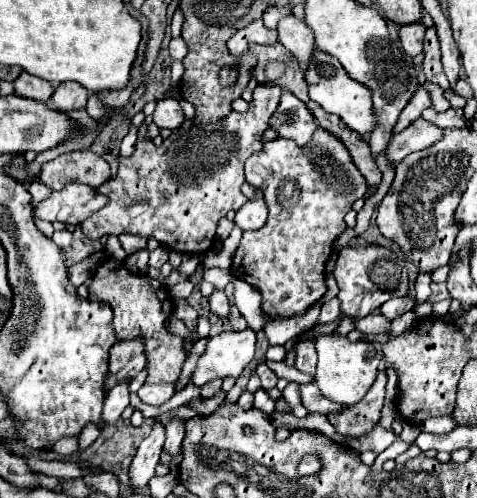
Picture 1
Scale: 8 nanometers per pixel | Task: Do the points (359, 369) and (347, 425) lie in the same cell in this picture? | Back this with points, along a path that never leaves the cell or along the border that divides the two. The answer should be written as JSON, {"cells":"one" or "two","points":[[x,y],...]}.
{"cells":"two","points":[[342,406],[350,406],[363,400],[369,388],[374,384],[378,371]]}

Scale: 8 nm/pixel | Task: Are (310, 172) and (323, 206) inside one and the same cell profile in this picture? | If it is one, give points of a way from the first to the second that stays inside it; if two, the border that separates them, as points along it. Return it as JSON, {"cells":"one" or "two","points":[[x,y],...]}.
{"cells":"one","points":[[323,202]]}

